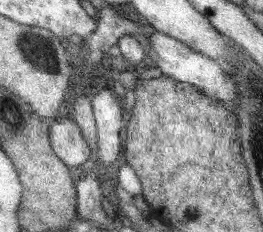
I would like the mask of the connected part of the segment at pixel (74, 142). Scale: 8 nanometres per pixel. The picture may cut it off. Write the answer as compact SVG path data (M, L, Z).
M59 119L51 125L51 141L57 155L71 167L81 167L91 159L91 147L83 139L75 119Z

